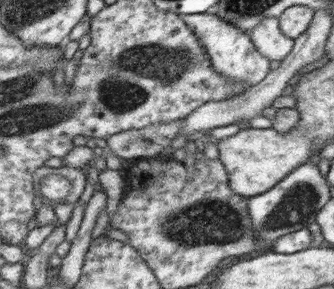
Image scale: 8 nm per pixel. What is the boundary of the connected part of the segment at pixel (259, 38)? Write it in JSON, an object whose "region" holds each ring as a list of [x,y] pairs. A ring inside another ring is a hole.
{"region":[[[270,16],[262,18],[262,22],[249,36],[256,50],[269,58],[270,62],[282,61],[294,46],[294,39],[286,37],[280,30],[278,19]]]}

